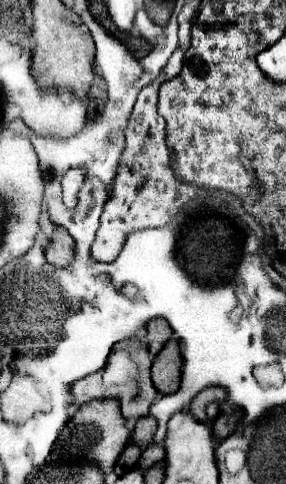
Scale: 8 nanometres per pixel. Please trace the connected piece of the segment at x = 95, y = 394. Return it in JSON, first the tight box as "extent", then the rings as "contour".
{"extent":[70,338,158,420],"contour":[[[138,338],[128,340],[122,346],[126,346],[126,344],[128,344],[128,348],[113,348],[106,363],[108,365],[99,372],[76,380],[72,384],[72,388],[70,388],[72,404],[76,408],[80,408],[80,406],[84,406],[84,402],[92,402],[92,400],[118,399],[122,416],[126,420],[138,420],[142,416],[148,416],[148,410],[158,396],[151,380],[152,359],[148,356],[146,344],[140,342]]]}

